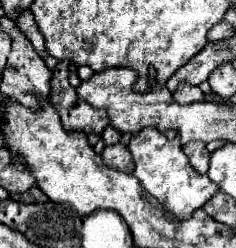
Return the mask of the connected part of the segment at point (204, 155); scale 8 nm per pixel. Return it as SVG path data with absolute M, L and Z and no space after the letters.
M186 144L184 146L186 156L190 158L190 164L196 168L196 172L206 174L208 172L208 164L210 164L210 152L206 150L206 144Z

